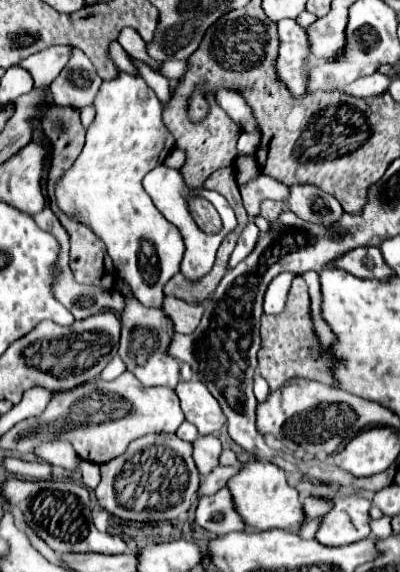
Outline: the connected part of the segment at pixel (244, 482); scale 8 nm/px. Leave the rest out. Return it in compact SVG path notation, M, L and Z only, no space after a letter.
M248 460L242 462L236 476L228 480L227 487L232 490L232 498L236 504L238 514L244 518L246 526L252 530L264 530L264 528L282 528L282 530L294 530L298 532L304 520L300 496L298 492L286 482L284 470L278 468L272 462L262 460Z

